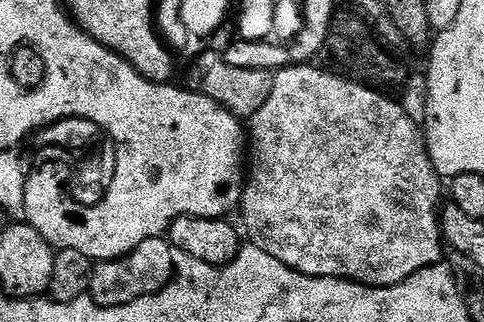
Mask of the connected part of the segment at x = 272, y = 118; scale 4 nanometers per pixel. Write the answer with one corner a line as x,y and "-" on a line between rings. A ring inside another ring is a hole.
286,67
274,75
272,93
248,120
248,178
242,188
241,226
250,234
249,242
264,249
272,257
305,275
319,275
333,279
350,279
353,283
367,283
370,287
391,287
403,283
425,267
443,262
442,221
440,208
444,203
444,183
432,165
430,150
426,147
423,128
412,121
397,98
384,95
363,83
341,79
339,75
318,67

